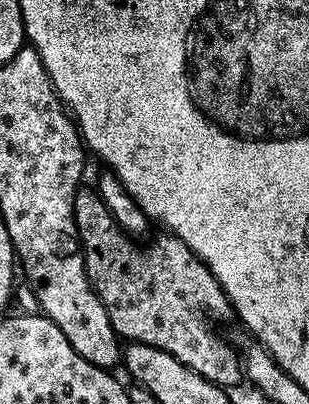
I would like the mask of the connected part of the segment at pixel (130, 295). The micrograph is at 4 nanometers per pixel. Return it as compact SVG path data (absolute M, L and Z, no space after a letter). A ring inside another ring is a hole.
M80 187L75 191L75 222L85 271L93 291L109 311L109 323L113 323L115 332L124 342L145 343L173 355L173 359L185 363L185 367L197 371L197 375L209 379L214 385L232 387L239 380L242 382L245 374L240 350L234 349L221 334L215 333L215 321L223 321L227 316L230 318L233 310L231 300L211 268L170 231L160 232L160 237L152 245L130 241L107 205L110 204L94 188Z

